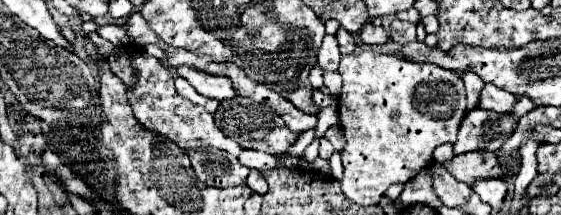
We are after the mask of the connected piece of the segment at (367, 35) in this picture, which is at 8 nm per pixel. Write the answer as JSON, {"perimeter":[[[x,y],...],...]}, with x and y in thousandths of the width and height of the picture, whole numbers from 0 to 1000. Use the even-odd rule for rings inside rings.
{"perimeter":[[[652,107],[649,135],[642,144],[642,181],[652,209],[684,209],[692,191],[692,163],[684,126],[667,126],[663,107]]]}

